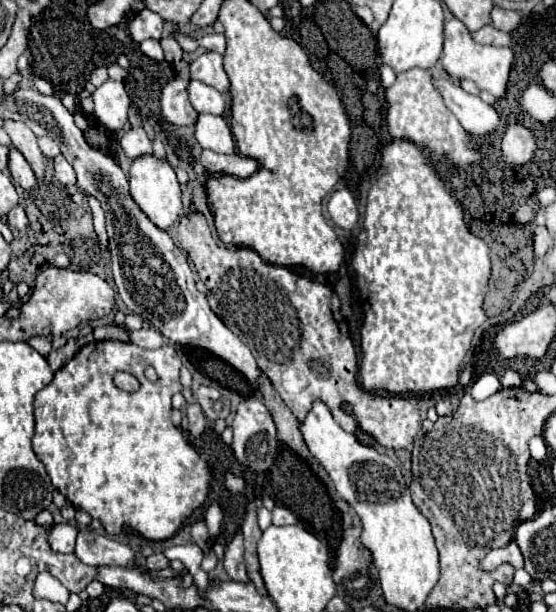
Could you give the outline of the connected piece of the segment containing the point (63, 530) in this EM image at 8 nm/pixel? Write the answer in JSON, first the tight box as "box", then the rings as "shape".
{"box":[48,523,76,553],"shape":[[[68,523],[54,525],[48,533],[48,543],[56,553],[74,553],[74,539],[76,539],[76,529]]]}

